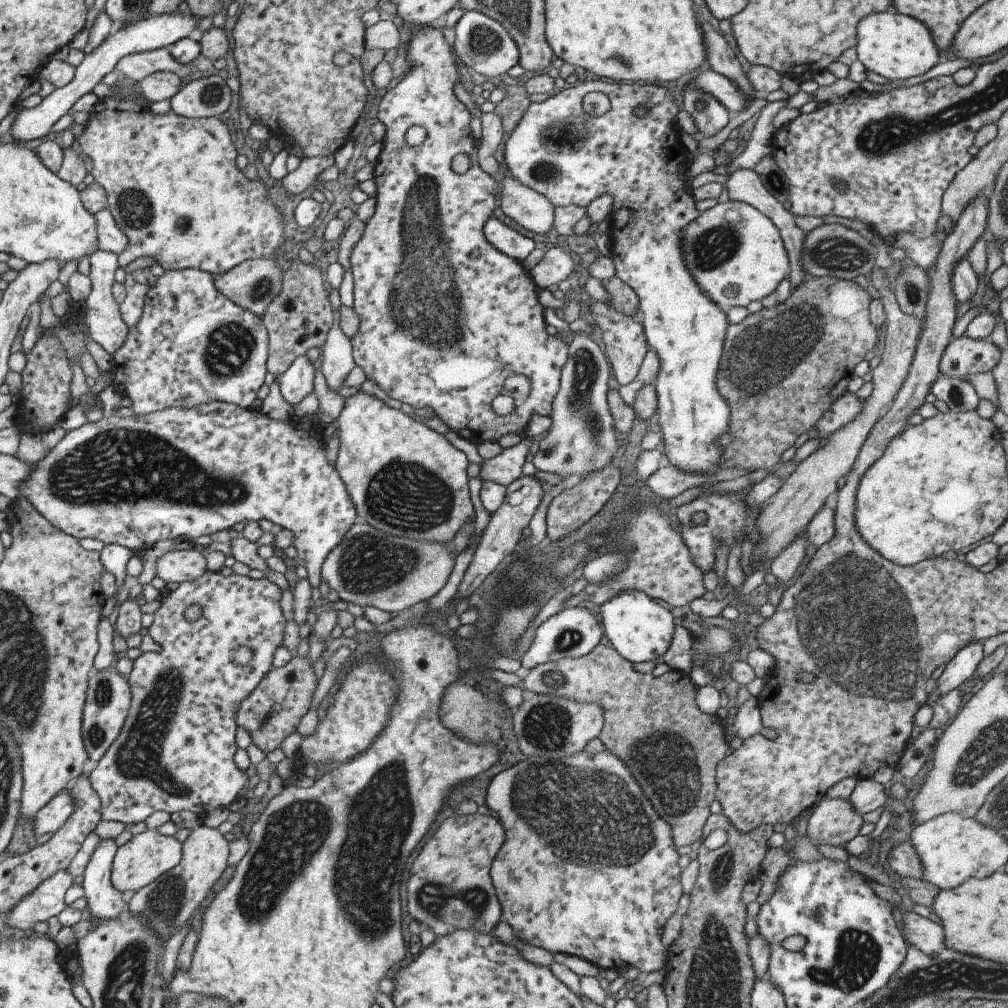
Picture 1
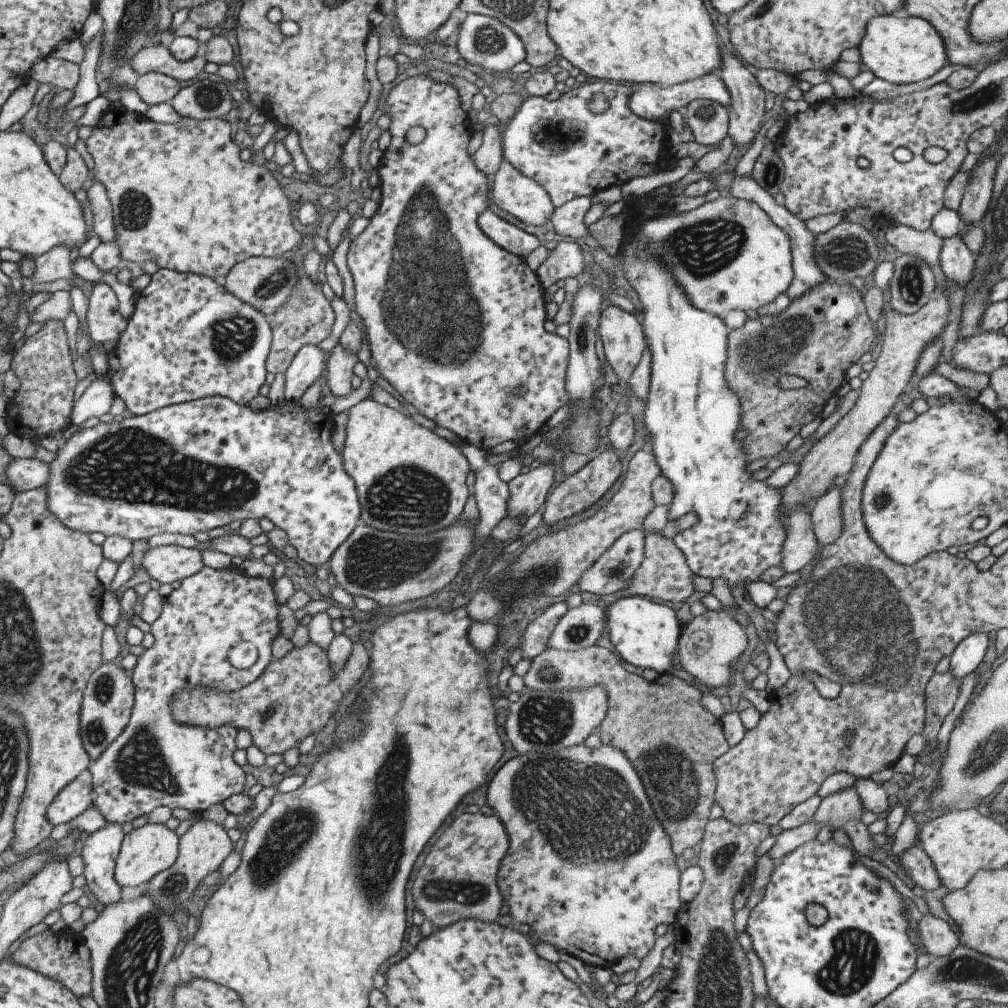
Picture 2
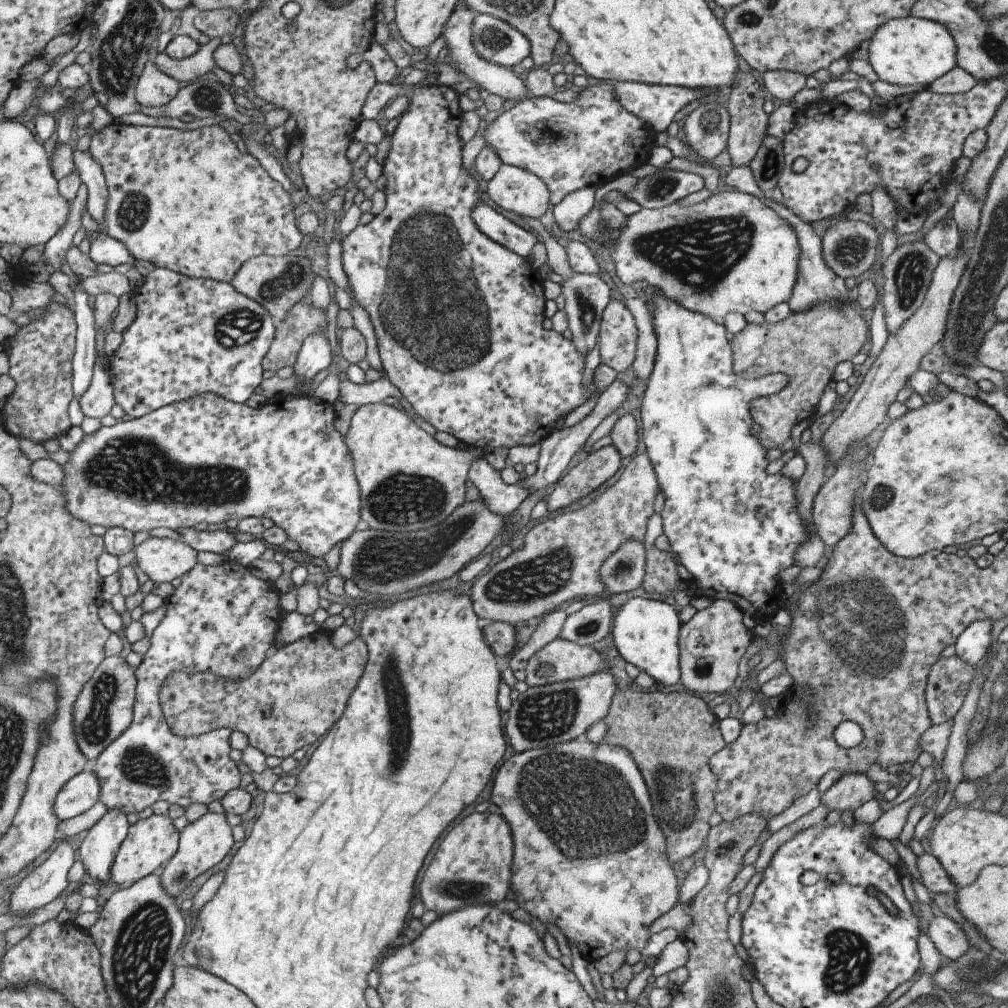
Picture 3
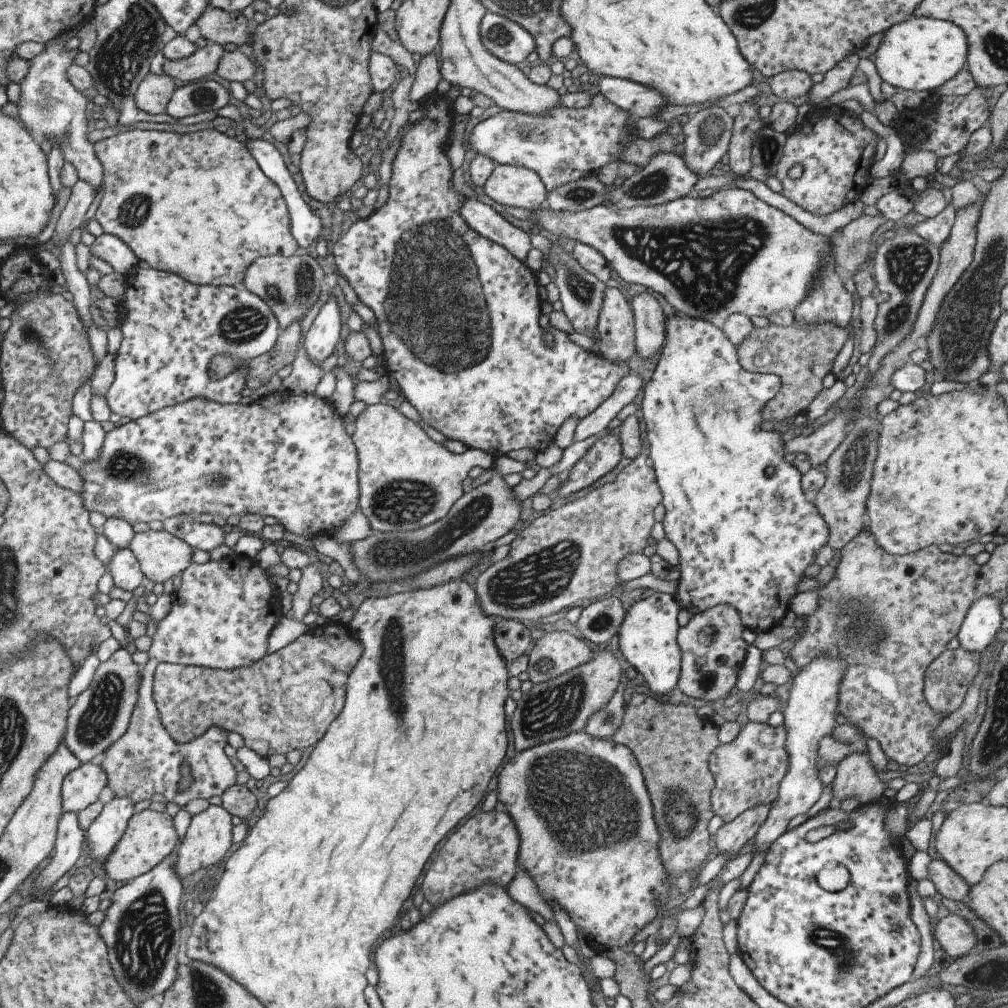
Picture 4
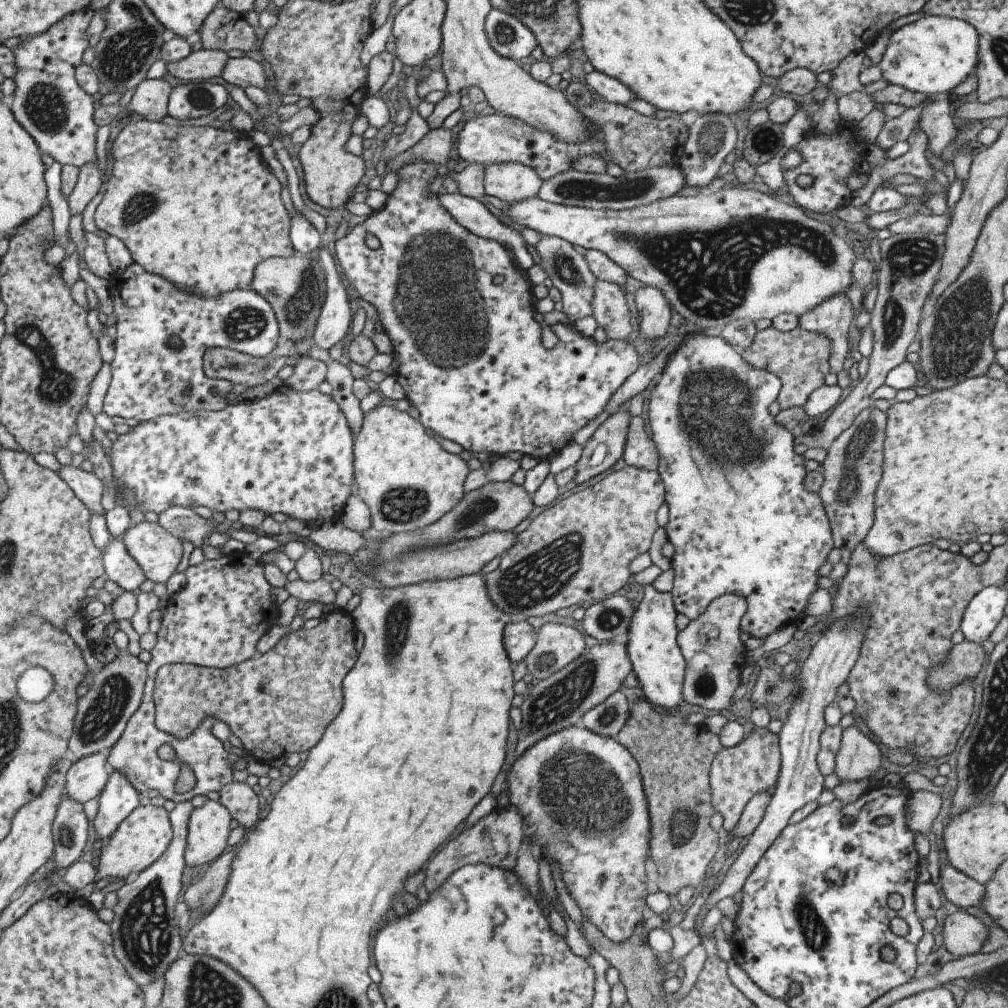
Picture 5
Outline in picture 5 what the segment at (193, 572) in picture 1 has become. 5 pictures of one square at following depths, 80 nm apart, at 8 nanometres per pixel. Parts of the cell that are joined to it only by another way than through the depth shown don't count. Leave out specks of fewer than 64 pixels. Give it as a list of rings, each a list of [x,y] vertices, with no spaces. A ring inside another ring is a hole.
[[[143,520],[127,528],[119,540],[139,564],[145,579],[155,584],[164,584],[183,556],[181,541],[155,522]]]

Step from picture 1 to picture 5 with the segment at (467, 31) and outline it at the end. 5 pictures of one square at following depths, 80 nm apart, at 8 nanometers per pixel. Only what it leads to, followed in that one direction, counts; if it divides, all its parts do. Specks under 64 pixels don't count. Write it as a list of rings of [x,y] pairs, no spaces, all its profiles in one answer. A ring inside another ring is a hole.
[[[492,9],[485,18],[485,36],[489,46],[503,58],[521,60],[537,46],[533,32],[515,16]]]

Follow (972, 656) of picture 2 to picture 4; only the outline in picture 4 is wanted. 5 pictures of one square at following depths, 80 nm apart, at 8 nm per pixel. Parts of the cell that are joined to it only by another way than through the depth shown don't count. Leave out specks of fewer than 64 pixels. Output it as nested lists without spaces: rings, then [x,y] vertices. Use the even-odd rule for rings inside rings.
[[[981,596],[967,608],[956,635],[963,650],[982,652],[992,642],[1003,620],[1001,604],[995,596]]]

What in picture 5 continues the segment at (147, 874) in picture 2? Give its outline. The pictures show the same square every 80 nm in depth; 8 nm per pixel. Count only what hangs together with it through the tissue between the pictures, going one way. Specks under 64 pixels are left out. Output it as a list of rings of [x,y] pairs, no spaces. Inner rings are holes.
[[[151,804],[138,805],[119,822],[119,826],[115,828],[113,834],[103,844],[96,847],[95,850],[99,853],[97,876],[99,878],[113,876],[113,878],[124,879],[131,872],[141,872],[163,854],[163,850],[171,841],[171,836],[168,812],[163,807]]]

